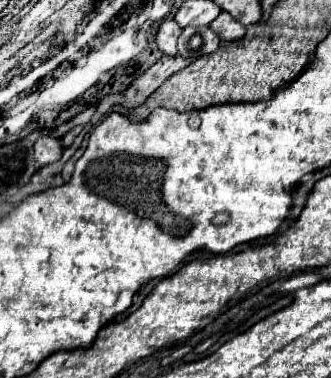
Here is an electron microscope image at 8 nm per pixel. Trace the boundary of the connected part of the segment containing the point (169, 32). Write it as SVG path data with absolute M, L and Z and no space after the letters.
M165 19L159 25L157 37L155 37L159 51L163 51L165 55L177 55L177 37L181 35L181 31L183 29L173 19Z

